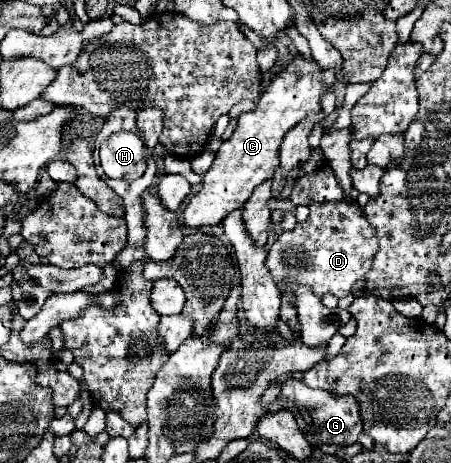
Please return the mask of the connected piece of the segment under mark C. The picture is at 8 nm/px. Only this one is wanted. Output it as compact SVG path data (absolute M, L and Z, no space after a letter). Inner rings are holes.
M297 55L285 71L277 73L265 93L259 97L257 107L249 113L241 113L237 127L229 141L225 141L215 155L211 169L203 175L203 185L195 193L189 205L183 211L183 225L199 229L205 225L217 225L223 217L249 199L253 189L265 179L273 177L275 167L279 165L279 145L289 129L293 129L307 115L321 111L321 97L335 85L333 71L321 71L313 57Z

